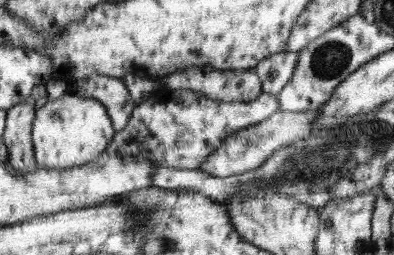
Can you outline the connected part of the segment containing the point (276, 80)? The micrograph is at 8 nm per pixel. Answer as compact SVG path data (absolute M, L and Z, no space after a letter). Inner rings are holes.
M285 50L261 60L254 69L263 84L263 92L277 95L292 78L298 59L299 53Z

